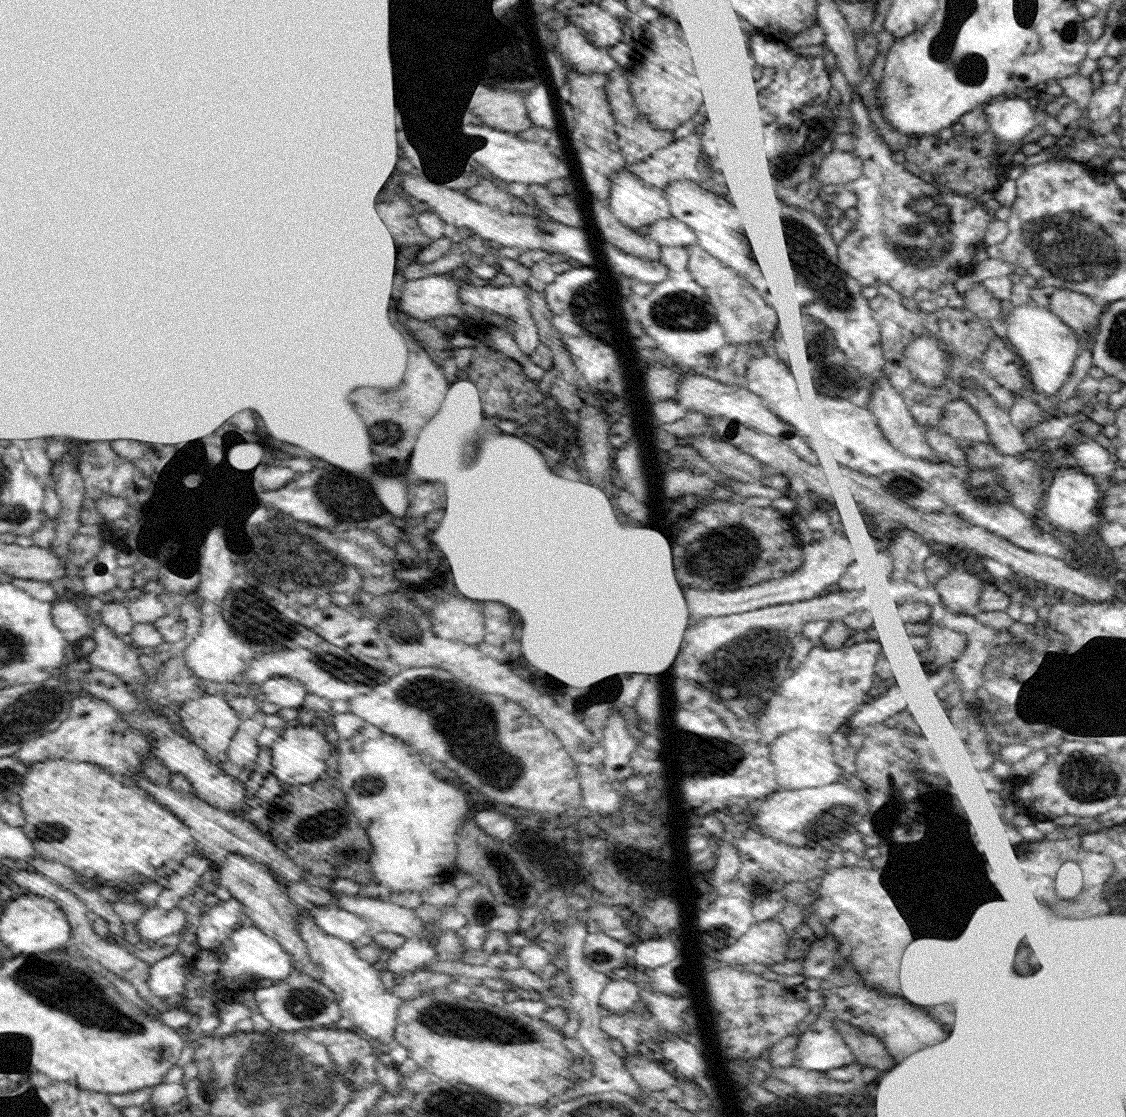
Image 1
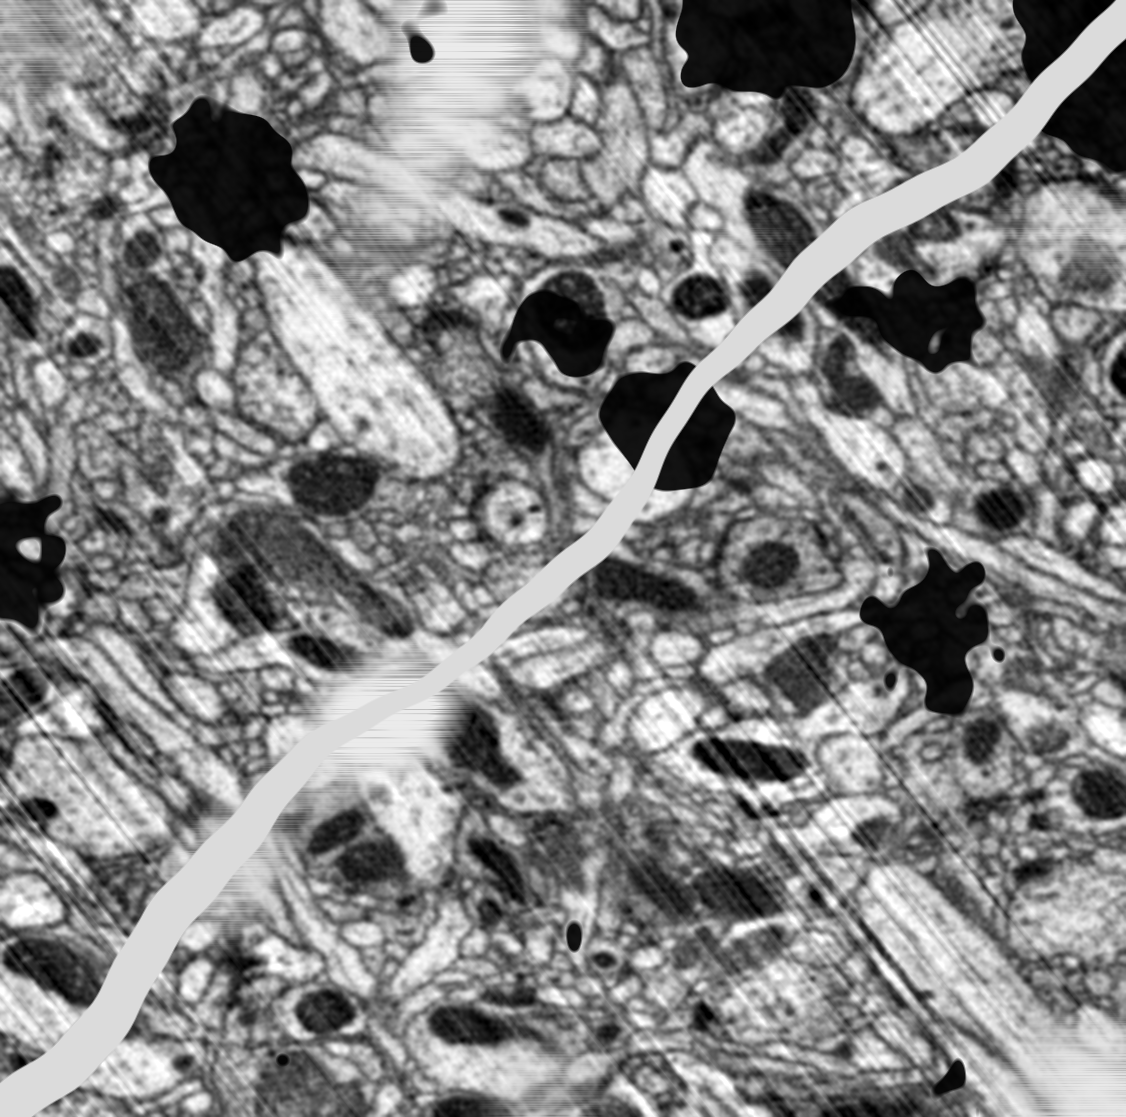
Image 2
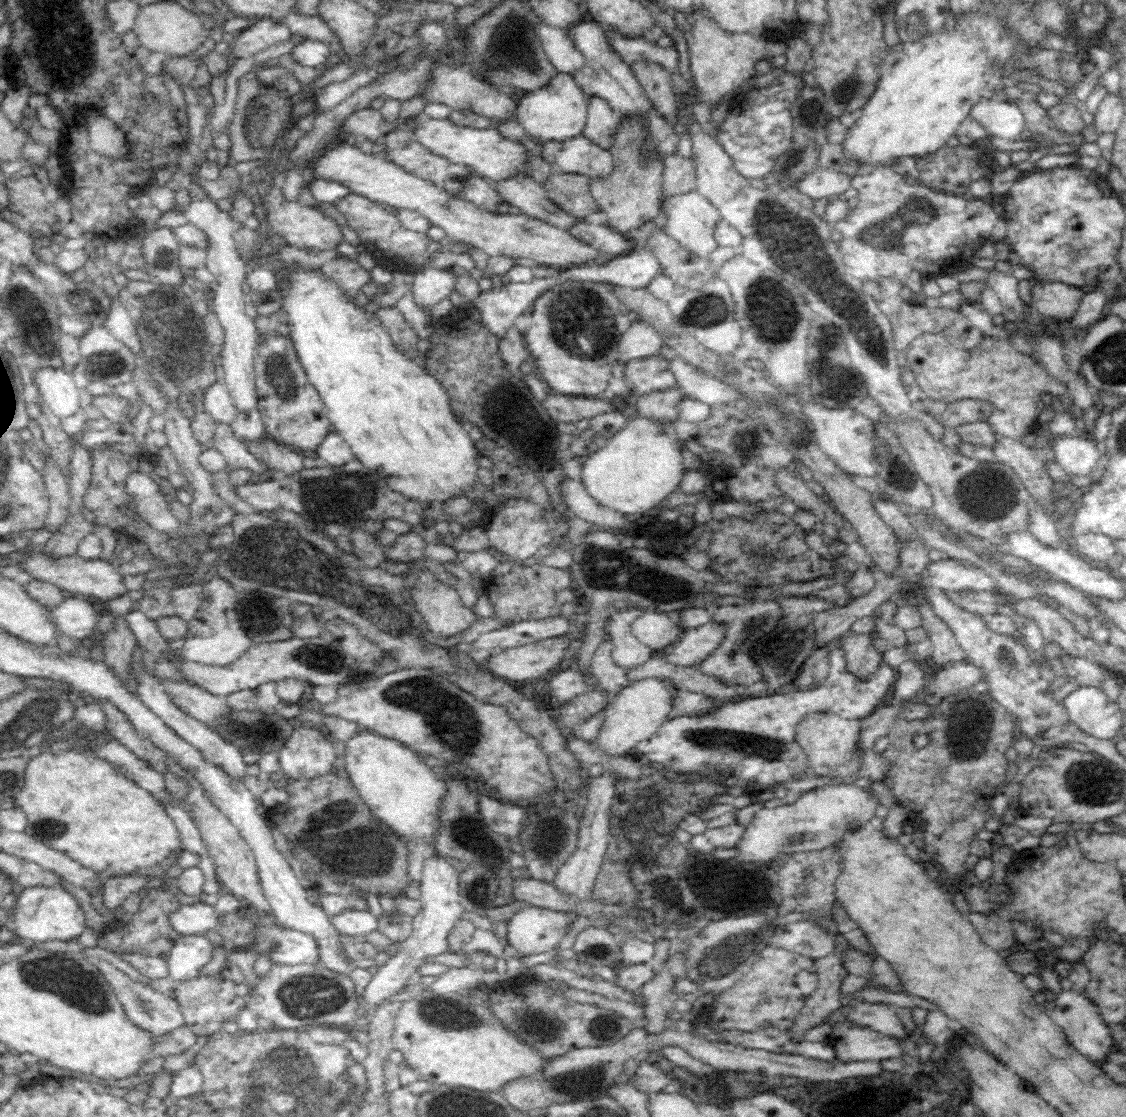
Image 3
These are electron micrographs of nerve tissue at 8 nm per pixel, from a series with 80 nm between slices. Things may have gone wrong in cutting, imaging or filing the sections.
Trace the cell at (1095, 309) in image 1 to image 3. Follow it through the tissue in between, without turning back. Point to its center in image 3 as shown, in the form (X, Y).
(1056, 302)

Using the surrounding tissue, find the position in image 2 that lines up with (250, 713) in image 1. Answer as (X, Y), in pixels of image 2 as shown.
(242, 696)

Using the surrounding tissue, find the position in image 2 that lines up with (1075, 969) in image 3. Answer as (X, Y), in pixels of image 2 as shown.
(1093, 987)

